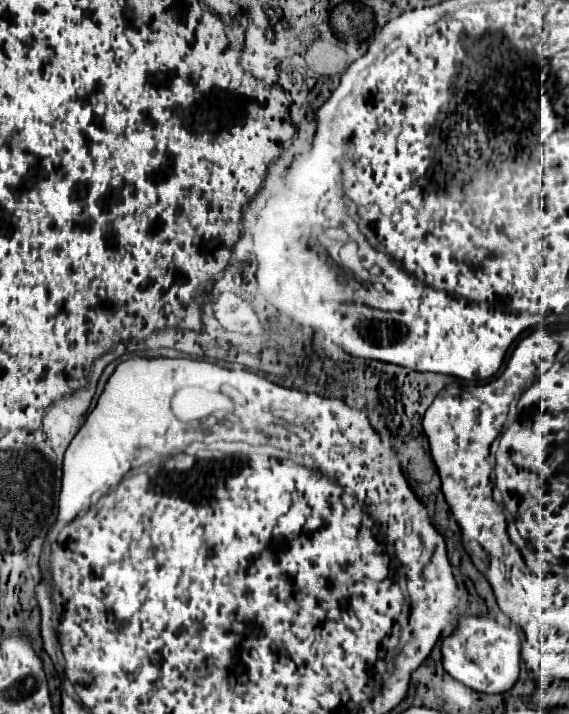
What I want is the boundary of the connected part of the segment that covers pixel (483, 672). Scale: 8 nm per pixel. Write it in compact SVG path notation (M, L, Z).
M461 617L451 637L443 639L443 667L463 685L481 693L505 693L519 677L519 639L505 625L489 617Z

